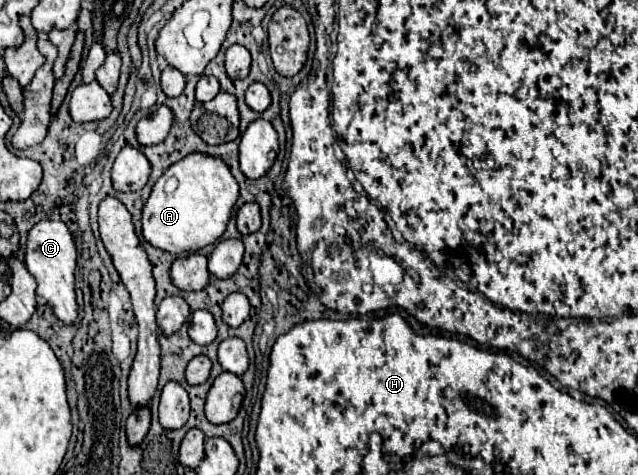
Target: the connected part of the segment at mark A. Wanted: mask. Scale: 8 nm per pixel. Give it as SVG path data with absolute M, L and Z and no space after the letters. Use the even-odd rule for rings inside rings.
M188 154L174 162L154 184L144 204L142 234L152 246L172 254L198 252L226 232L238 196L240 186L220 156Z

